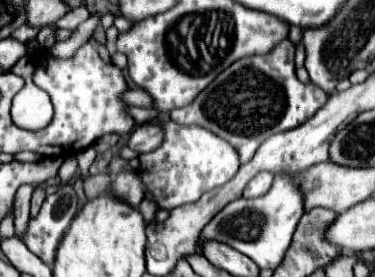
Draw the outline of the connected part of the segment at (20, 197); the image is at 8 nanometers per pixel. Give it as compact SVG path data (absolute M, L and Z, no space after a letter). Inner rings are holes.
M24 184L16 192L16 236L22 238L30 220L30 196L34 192L32 184Z

